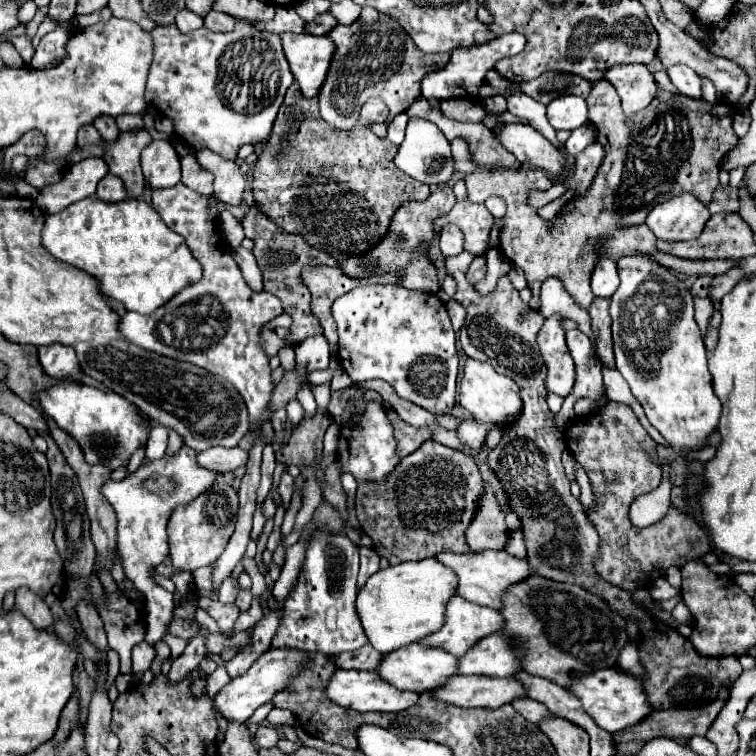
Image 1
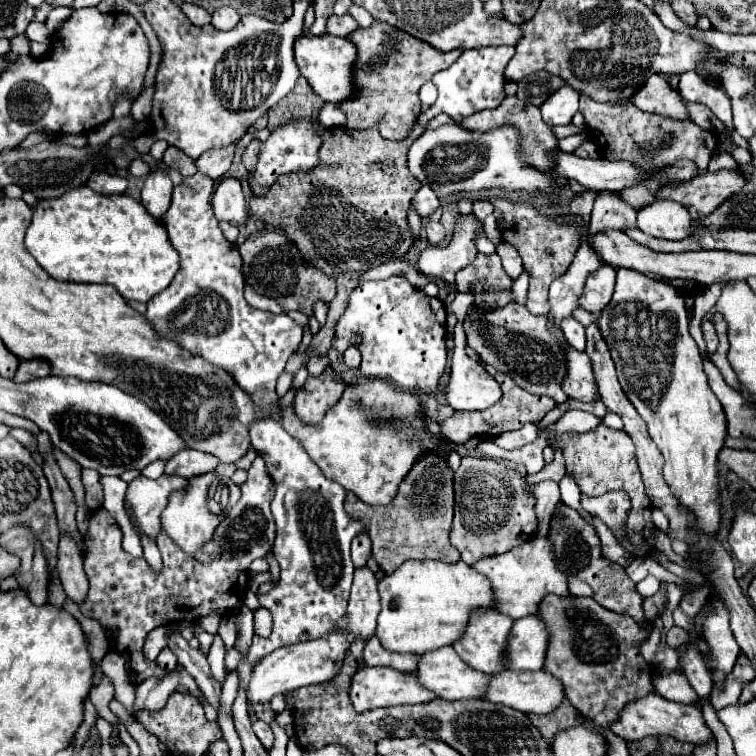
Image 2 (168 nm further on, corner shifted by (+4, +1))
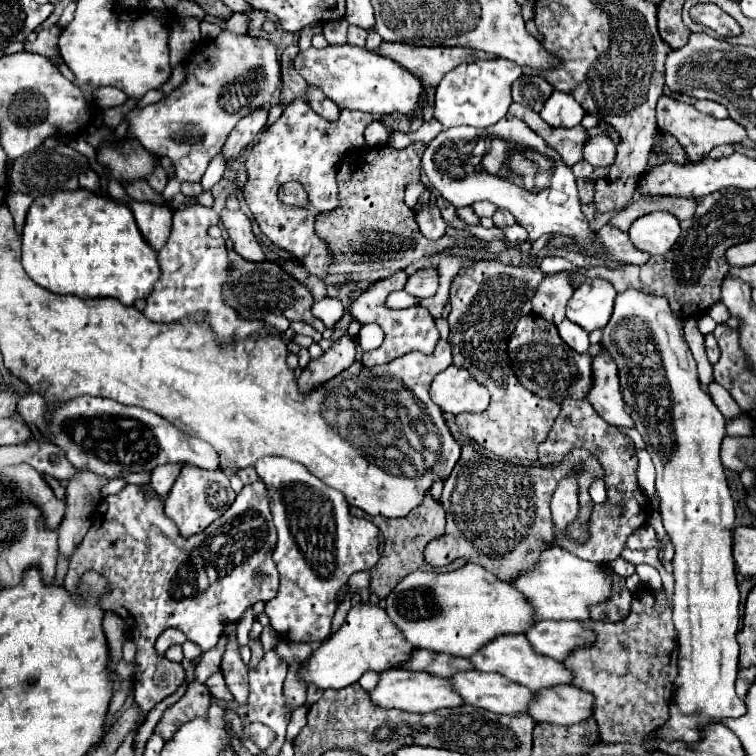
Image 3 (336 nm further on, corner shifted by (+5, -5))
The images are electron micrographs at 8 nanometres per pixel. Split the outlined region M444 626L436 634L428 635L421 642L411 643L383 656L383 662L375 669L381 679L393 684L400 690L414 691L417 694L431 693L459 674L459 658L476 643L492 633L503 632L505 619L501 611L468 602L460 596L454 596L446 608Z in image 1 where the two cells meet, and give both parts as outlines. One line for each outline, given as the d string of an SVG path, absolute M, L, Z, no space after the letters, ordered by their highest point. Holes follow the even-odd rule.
M454 596L449 601L446 608L446 618L444 626L436 634L428 635L422 643L428 646L438 647L456 657L462 657L468 650L476 646L476 643L492 633L503 632L505 619L501 611L492 610L490 607L480 606L476 603L468 602L460 596Z
M422 642L411 643L383 656L383 662L375 669L381 679L393 684L400 690L414 691L417 694L431 693L443 686L459 674L459 657Z

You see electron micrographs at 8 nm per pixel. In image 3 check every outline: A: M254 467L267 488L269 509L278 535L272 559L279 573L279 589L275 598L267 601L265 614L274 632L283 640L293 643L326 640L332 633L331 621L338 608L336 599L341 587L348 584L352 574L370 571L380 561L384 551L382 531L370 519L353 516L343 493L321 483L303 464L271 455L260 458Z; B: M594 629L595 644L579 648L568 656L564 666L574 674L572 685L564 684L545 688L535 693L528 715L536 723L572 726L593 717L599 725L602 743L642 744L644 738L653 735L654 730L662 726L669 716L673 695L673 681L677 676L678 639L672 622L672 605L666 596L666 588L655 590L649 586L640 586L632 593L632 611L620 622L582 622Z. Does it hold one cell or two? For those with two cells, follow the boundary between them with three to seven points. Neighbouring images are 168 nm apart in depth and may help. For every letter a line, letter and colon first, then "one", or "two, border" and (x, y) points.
A: one
B: two, border (572, 685), (586, 690), (593, 698), (592, 716)

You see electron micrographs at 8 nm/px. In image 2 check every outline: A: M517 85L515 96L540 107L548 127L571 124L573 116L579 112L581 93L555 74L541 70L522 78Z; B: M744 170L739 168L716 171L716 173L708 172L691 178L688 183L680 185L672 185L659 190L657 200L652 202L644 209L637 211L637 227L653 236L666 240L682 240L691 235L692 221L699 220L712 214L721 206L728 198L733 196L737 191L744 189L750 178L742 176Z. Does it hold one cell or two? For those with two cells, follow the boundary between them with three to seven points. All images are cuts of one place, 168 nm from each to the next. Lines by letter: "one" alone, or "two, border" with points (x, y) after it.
A: two, border (567, 85), (560, 87), (538, 106)
B: two, border (657, 199), (666, 198), (677, 201), (687, 209), (693, 219)

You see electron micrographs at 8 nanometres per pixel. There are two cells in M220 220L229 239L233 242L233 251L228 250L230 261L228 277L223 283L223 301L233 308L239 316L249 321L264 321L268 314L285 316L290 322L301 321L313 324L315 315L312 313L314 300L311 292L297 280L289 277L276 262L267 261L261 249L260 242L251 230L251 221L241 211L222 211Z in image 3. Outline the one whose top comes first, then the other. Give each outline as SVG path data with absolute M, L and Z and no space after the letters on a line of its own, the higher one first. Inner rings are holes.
M226 207L222 211L220 220L225 228L229 239L233 242L233 251L244 260L263 262L265 254L261 249L260 242L255 238L251 230L251 221L241 211L229 210Z
M228 250L227 257L230 267L227 281L223 283L222 293L226 306L233 308L244 320L264 321L268 314L275 314L285 316L290 322L313 324L316 318L312 313L314 300L311 292L303 284L289 277L276 262L266 259L260 263L244 260L232 250Z

